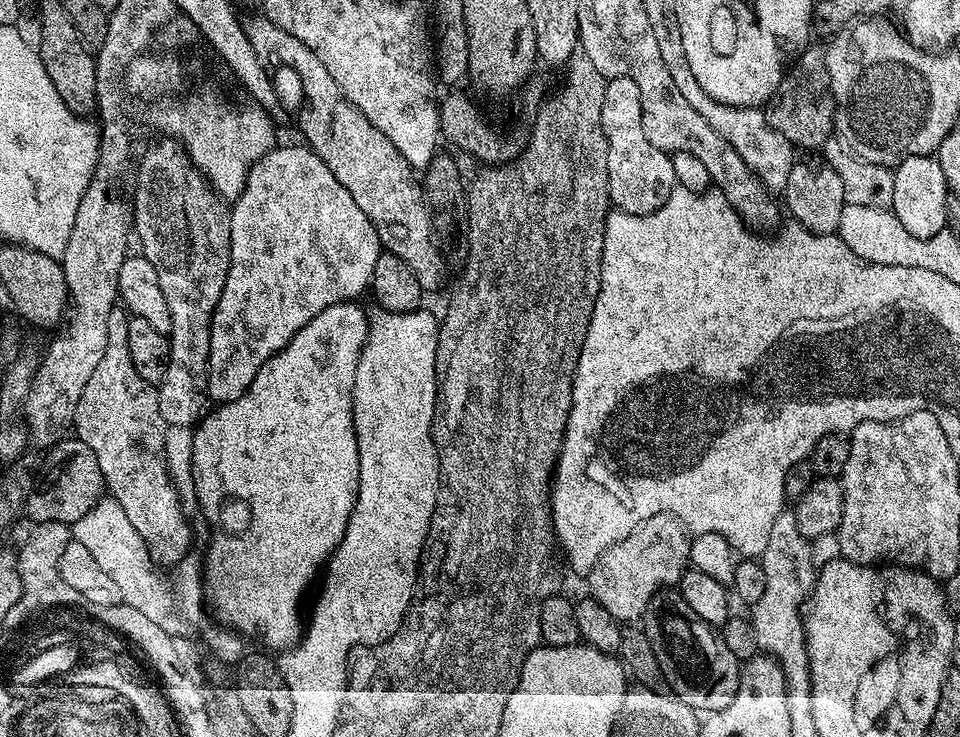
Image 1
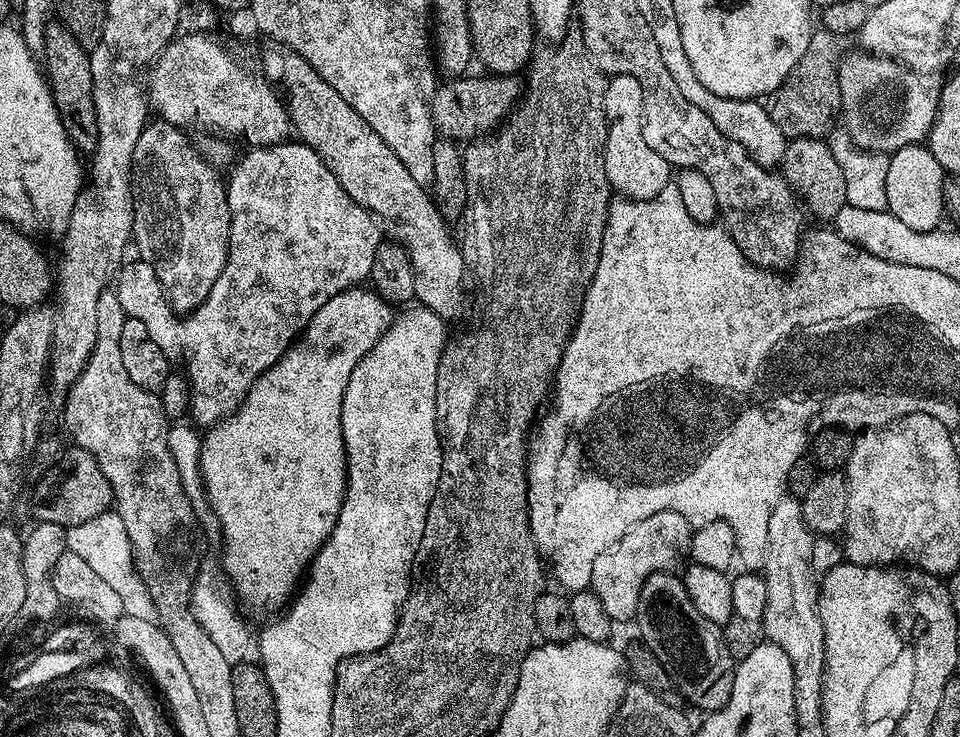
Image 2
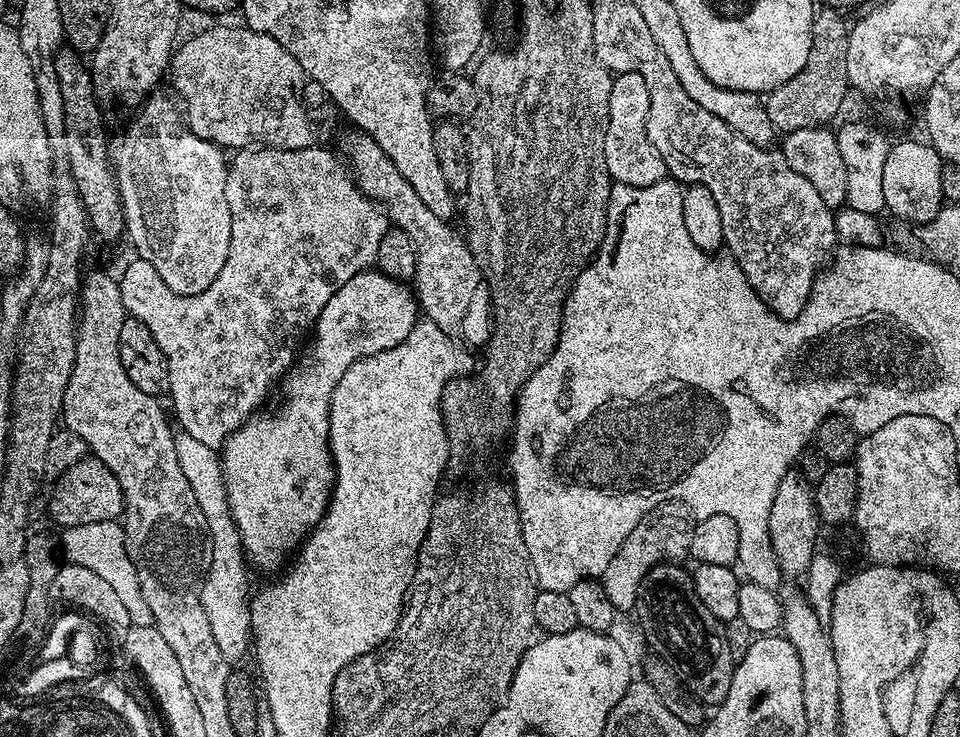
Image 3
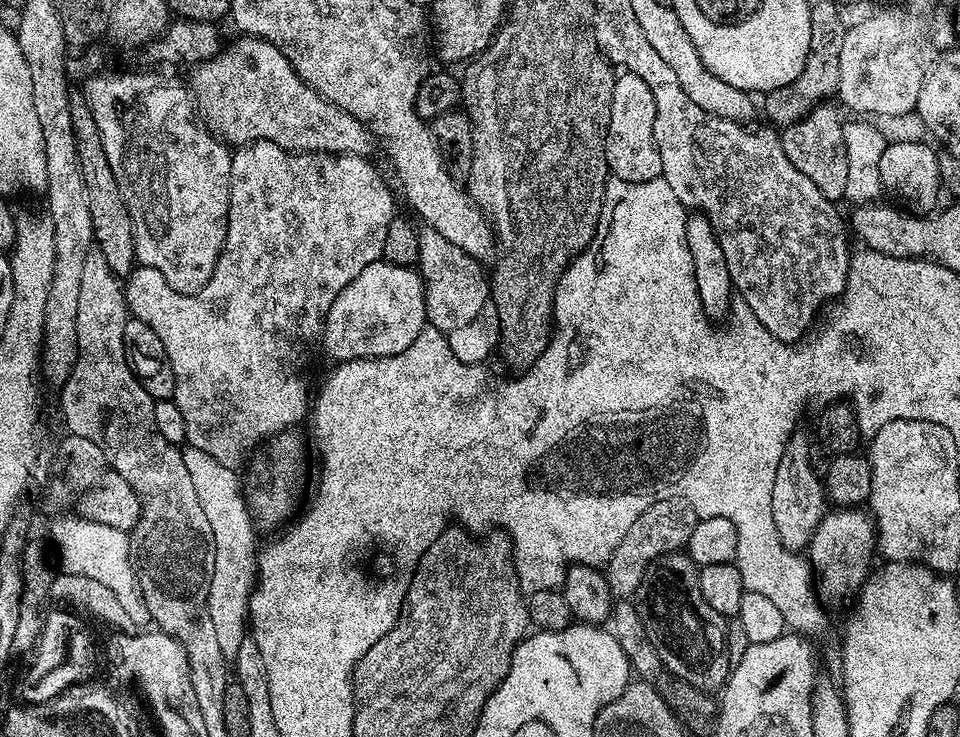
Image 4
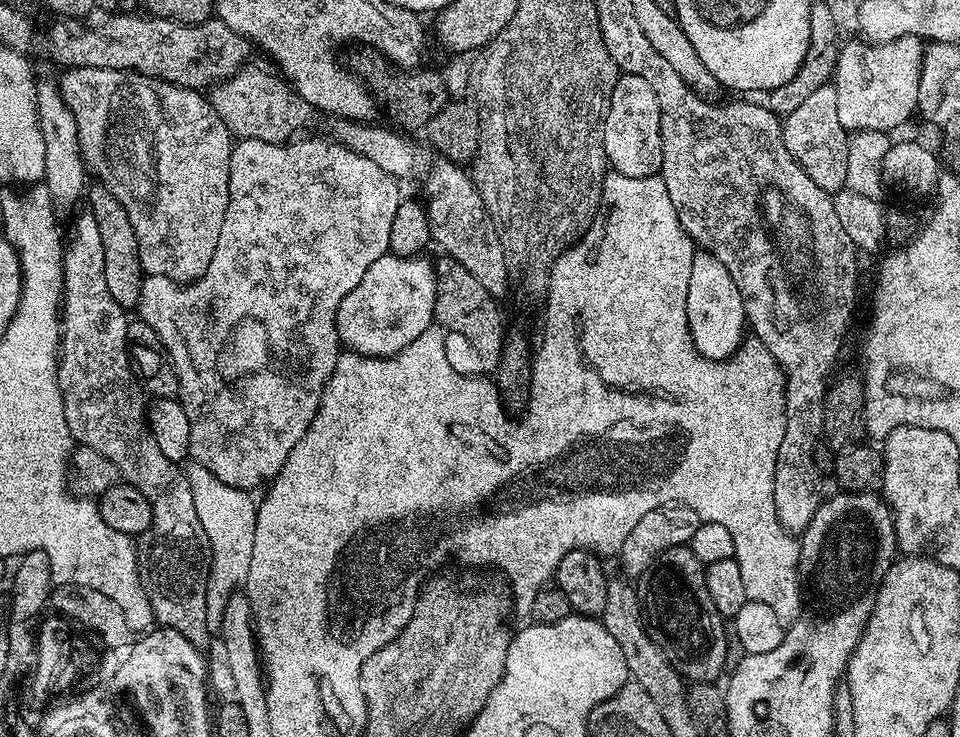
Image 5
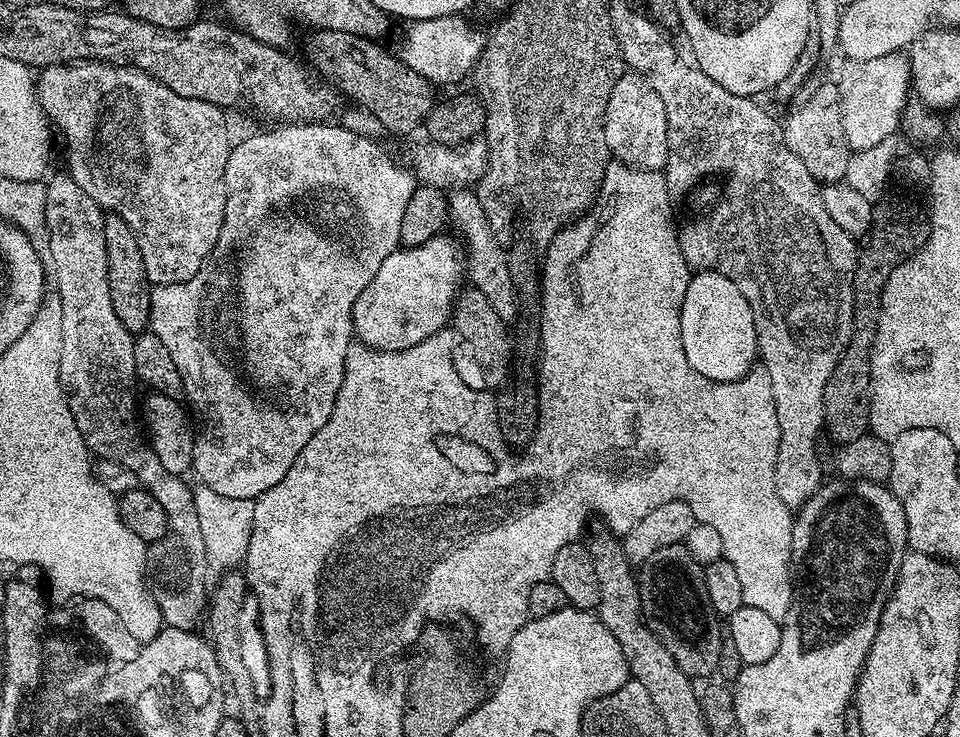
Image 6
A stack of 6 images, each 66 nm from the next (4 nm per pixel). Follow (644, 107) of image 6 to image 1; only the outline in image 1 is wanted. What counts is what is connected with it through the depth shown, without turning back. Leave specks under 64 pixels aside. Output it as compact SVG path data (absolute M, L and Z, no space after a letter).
M614 76L608 80L606 94L602 94L600 121L608 147L606 170L611 207L639 216L658 211L670 198L673 188L677 187L676 175L671 155L654 146L642 130L642 94L638 94L638 85L633 80L625 76Z

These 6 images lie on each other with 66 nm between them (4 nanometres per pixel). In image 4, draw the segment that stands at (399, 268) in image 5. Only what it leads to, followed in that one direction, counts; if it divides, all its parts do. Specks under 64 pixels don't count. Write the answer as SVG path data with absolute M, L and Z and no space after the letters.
M381 258L366 266L334 298L334 306L330 306L324 319L322 348L328 351L332 362L402 354L426 327L427 318L424 280L419 271L415 267L394 266Z

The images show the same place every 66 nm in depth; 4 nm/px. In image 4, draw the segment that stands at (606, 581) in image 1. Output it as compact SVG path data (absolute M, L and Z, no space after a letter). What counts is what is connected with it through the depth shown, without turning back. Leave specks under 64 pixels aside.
M672 500L658 502L640 515L638 522L630 526L630 534L626 534L622 542L618 542L618 550L614 550L606 565L608 585L613 597L635 597L638 586L642 582L642 574L646 574L648 567L657 558L687 549L690 534L693 533L697 521L698 517L693 508Z

